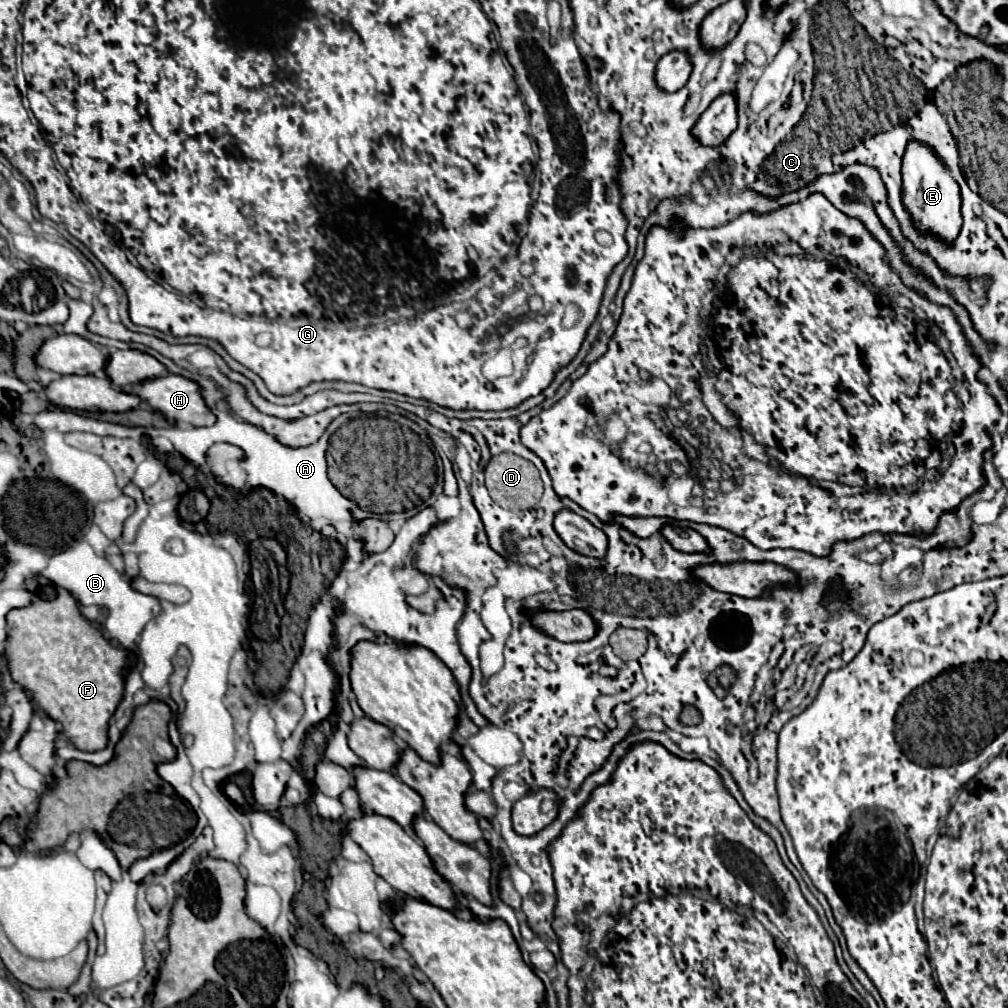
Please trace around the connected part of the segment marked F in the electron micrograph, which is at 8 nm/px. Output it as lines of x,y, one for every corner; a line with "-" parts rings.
54,587
52,599
34,597
30,605
12,609
6,615
8,639
4,649
4,659
10,669
14,683
22,685
34,705
42,707
50,719
62,725
62,733
80,751
100,751
106,747
108,739
108,719
116,711
124,693
124,675
128,665
128,651
110,645
100,629
92,627
78,611
76,599
62,587

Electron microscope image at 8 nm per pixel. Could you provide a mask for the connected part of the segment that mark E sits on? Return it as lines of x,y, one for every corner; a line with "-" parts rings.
910,143
902,161
902,203
908,209
914,227
938,237
942,243
950,245
956,241
962,227
960,189
934,151
920,143

